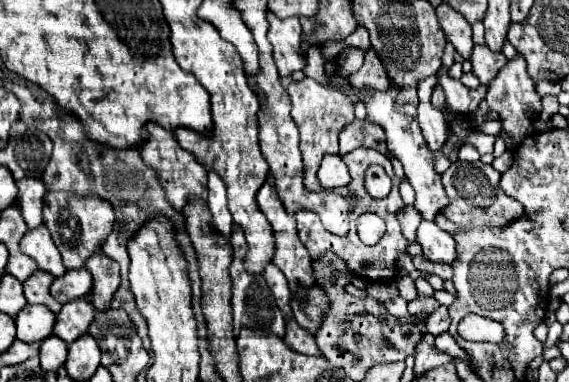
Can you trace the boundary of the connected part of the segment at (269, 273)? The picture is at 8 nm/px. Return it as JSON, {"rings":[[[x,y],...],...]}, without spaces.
{"rings":[[[271,263],[263,269],[261,273],[265,277],[265,281],[269,283],[273,295],[275,295],[275,301],[279,305],[279,309],[283,311],[283,315],[291,317],[291,307],[289,307],[289,295],[291,295],[291,289],[289,289],[289,283],[285,281],[285,275]]]}

